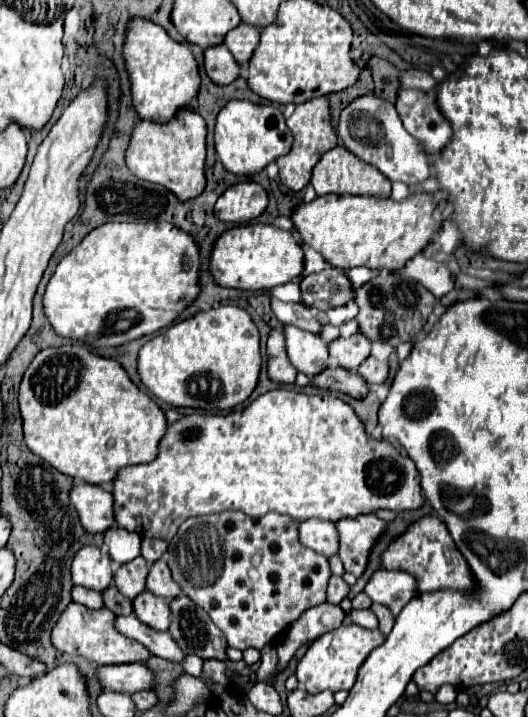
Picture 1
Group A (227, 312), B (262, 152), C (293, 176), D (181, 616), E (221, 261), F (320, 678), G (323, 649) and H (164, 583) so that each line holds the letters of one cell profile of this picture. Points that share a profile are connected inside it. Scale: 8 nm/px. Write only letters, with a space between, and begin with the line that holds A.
A
B
C
D
E
F G
H

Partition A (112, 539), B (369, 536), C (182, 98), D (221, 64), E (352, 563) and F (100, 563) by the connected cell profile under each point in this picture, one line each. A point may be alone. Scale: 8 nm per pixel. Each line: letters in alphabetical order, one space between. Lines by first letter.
A
B E
C
D
F

